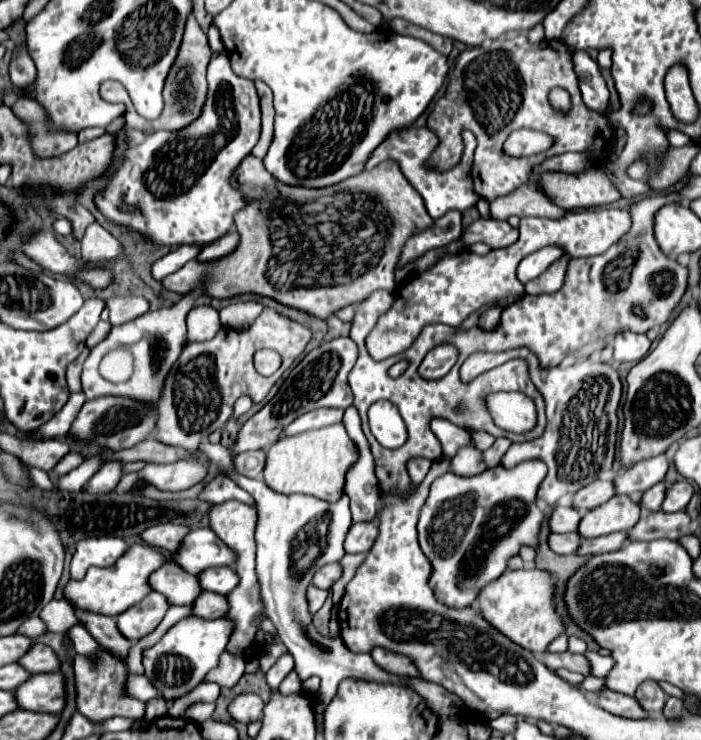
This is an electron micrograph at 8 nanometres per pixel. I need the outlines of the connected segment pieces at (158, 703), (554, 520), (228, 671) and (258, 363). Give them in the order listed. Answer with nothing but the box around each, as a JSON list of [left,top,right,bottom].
[[146,698,168,722],[550,506,582,532],[206,652,246,688],[254,350,280,376]]

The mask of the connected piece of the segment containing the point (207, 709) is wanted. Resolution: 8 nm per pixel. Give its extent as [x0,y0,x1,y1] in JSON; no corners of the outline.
[186,704,214,724]

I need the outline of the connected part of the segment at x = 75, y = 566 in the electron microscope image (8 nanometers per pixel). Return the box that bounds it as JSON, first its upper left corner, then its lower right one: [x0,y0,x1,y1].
[70,536,128,580]

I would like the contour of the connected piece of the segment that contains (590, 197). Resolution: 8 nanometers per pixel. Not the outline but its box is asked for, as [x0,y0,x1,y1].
[542,168,620,210]

